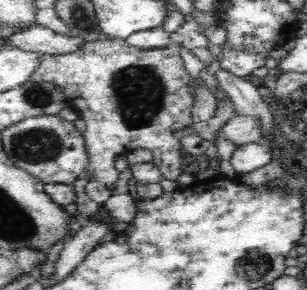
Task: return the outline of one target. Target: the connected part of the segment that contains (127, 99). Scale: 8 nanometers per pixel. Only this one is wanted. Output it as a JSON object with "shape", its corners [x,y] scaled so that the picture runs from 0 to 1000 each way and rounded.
{"shape":[[[329,134],[306,141],[283,141],[283,152],[257,172],[257,179],[238,179],[238,186],[176,186],[176,190],[150,190],[140,200],[140,214],[134,214],[134,234],[124,234],[121,248],[107,248],[104,269],[121,283],[156,283],[173,293],[199,297],[205,303],[212,324],[212,348],[221,362],[235,362],[251,338],[270,338],[270,345],[283,345],[290,352],[290,379],[303,386],[303,393],[261,393],[261,407],[277,417],[280,441],[277,452],[264,459],[270,472],[270,503],[277,510],[280,534],[280,562],[270,572],[270,586],[251,607],[251,617],[290,614],[290,621],[316,624],[332,631],[349,652],[349,666],[362,672],[362,679],[375,676],[378,659],[384,655],[384,628],[394,614],[391,593],[384,593],[371,579],[371,541],[384,534],[407,534],[420,517],[440,514],[476,514],[492,524],[492,562],[511,572],[511,583],[524,593],[524,610],[531,617],[547,617],[554,624],[573,624],[583,607],[596,597],[609,597],[609,572],[622,572],[635,552],[642,552],[642,534],[629,534],[616,528],[603,507],[596,507],[596,493],[583,472],[570,472],[570,445],[580,434],[599,434],[619,424],[622,407],[622,372],[629,348],[629,314],[625,314],[625,286],[616,252],[603,241],[596,228],[596,207],[590,203],[590,176],[580,159],[550,159],[544,166],[511,169],[511,172],[466,172],[463,166],[440,166],[427,159],[410,138],[394,134]]]}

